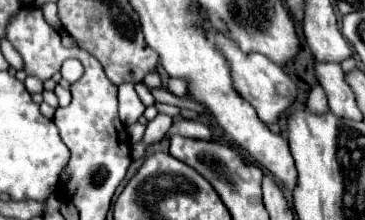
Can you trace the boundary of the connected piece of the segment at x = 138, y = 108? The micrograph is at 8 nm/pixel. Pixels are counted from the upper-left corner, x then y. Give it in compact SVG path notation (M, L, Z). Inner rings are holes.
M122 83L118 87L118 112L124 125L137 122L145 109L146 107L139 99L133 83Z

